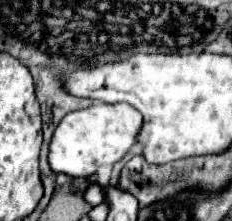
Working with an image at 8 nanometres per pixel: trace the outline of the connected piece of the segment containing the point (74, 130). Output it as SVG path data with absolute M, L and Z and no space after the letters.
M97 102L89 108L73 110L59 122L53 132L49 144L49 166L55 174L65 174L69 178L89 178L99 166L113 166L129 152L129 148L135 144L139 124L141 116L129 104Z

